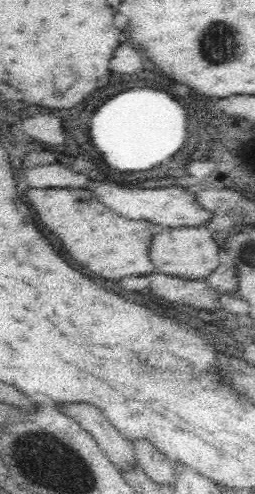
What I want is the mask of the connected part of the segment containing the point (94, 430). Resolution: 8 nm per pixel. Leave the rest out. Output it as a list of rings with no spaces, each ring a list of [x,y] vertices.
[[[57,404],[57,410],[72,418],[83,430],[86,430],[117,468],[130,469],[132,464],[137,461],[129,440],[95,406]]]

